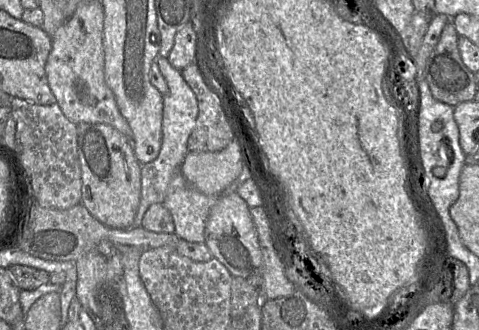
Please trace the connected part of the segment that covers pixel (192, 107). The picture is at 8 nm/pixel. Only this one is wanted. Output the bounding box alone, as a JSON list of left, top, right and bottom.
[126,56,198,229]

